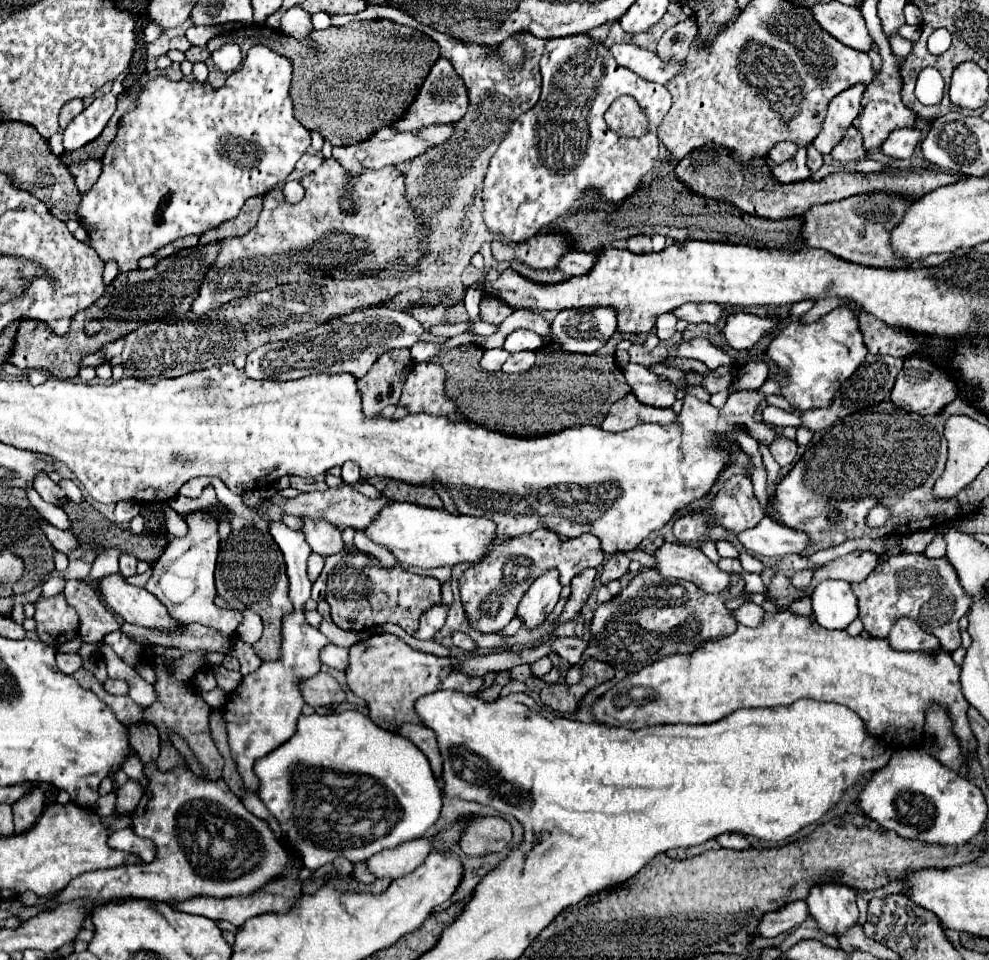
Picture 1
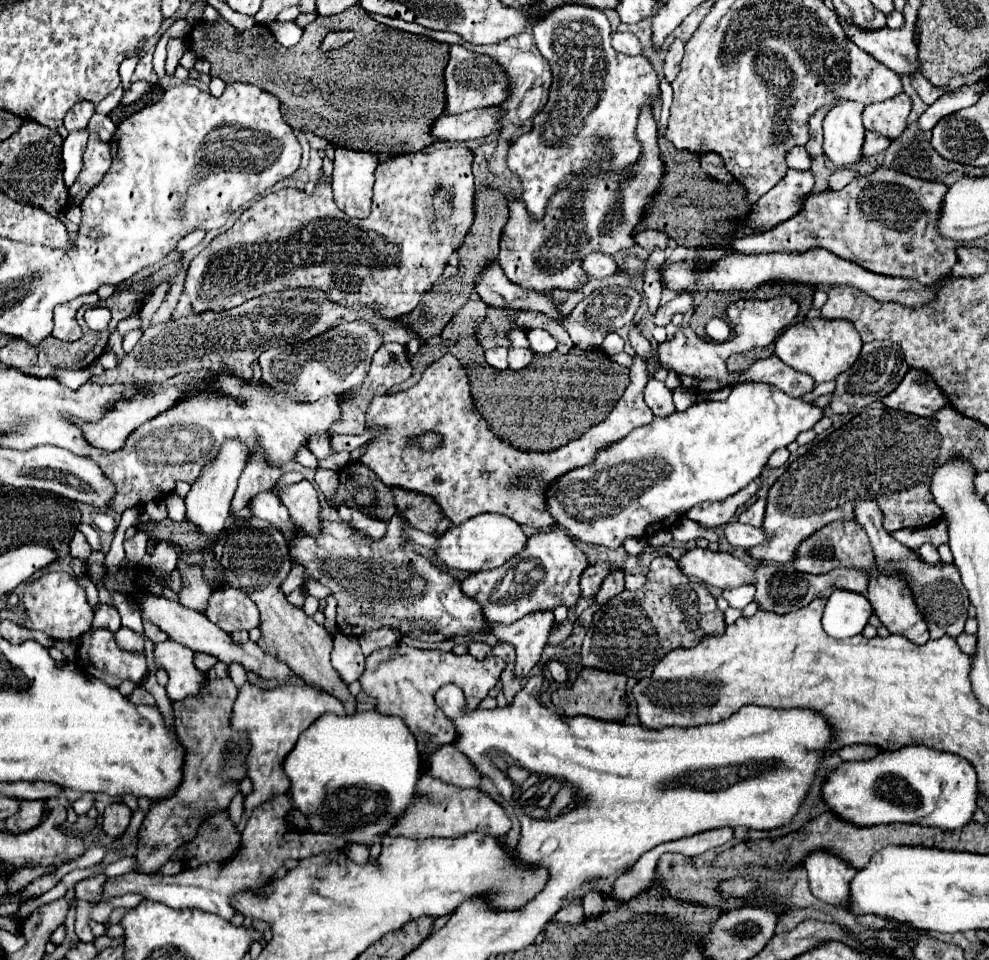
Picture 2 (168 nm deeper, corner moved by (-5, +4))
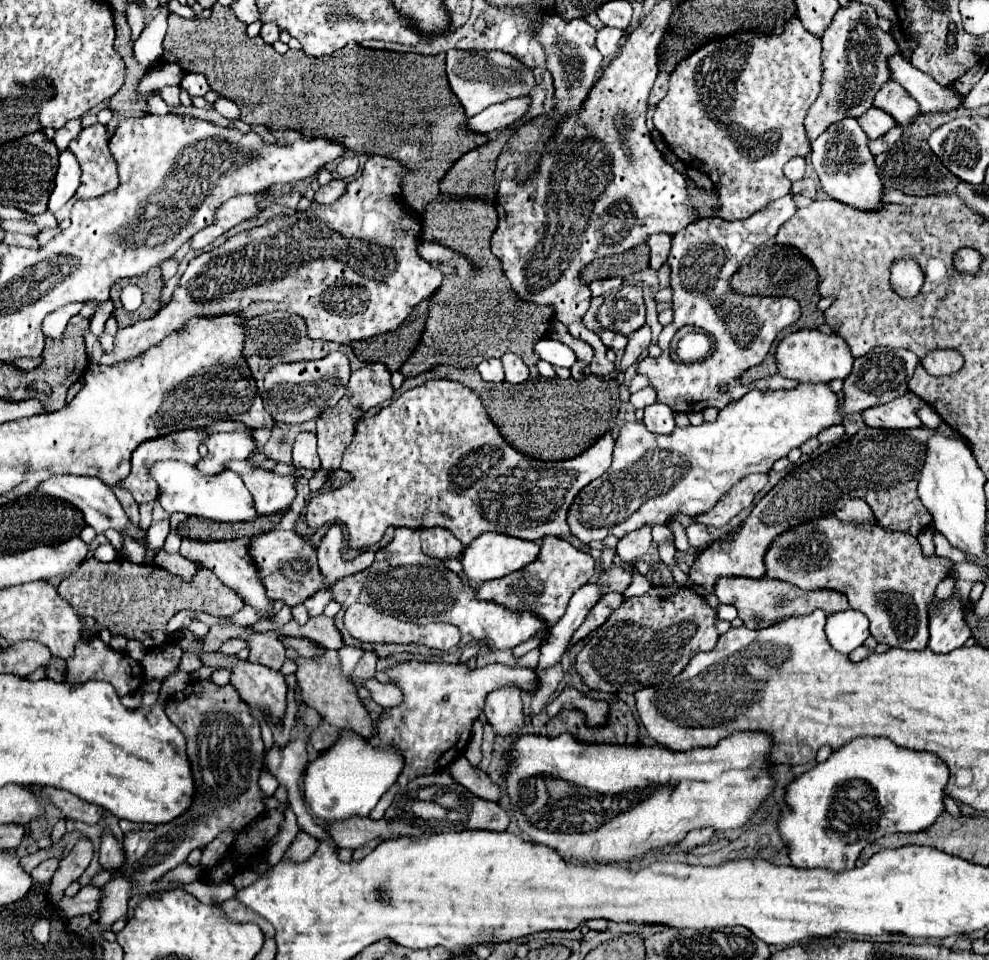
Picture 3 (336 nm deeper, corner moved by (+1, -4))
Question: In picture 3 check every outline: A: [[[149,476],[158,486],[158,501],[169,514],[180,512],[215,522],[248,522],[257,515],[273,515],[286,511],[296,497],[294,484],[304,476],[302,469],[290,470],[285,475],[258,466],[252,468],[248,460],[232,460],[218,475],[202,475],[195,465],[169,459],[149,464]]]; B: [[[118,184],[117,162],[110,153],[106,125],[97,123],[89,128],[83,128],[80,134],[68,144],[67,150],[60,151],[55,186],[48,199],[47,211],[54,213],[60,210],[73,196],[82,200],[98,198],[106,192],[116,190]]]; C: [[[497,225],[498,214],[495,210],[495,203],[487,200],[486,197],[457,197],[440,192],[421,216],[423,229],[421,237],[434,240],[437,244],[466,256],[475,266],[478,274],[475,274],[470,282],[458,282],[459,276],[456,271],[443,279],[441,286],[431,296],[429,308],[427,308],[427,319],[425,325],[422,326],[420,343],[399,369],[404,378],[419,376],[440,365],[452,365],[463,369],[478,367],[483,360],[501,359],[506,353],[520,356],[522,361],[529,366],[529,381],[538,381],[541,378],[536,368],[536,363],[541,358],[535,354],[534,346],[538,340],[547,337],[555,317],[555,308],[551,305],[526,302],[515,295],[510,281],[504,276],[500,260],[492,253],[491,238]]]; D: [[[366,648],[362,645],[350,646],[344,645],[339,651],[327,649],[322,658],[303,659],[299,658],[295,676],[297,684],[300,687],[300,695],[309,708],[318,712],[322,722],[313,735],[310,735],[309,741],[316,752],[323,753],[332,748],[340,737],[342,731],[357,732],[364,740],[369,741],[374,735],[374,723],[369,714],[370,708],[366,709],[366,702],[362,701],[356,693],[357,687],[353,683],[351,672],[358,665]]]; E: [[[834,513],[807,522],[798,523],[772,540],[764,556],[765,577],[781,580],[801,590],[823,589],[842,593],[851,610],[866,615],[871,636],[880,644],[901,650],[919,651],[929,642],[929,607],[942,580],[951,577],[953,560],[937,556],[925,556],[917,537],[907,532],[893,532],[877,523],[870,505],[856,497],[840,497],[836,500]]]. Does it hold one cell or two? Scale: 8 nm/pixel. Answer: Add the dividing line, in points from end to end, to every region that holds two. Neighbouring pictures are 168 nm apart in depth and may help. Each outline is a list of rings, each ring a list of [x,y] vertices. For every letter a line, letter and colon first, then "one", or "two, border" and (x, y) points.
A: two, border (225, 469), (234, 471), (241, 478), (252, 498), (253, 507), (257, 514)
B: two, border (67, 149), (75, 157), (80, 169), (80, 183), (74, 193), (75, 195)
C: one
D: two, border (338, 651), (338, 662), (342, 672), (352, 681)
E: two, border (833, 514), (839, 519), (876, 523)

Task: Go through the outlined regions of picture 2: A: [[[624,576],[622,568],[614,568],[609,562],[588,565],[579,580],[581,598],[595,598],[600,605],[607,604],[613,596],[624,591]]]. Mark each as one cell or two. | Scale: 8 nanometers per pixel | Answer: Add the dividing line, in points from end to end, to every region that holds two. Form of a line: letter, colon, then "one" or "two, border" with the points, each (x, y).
A: two, border (614, 568), (601, 581), (594, 595), (595, 597)

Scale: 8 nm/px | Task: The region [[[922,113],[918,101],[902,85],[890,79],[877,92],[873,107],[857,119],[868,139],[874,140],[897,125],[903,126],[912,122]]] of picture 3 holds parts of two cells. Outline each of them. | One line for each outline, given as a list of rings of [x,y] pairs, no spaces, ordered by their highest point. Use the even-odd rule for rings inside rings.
[[[891,79],[877,92],[873,100],[873,108],[879,108],[890,114],[899,126],[912,122],[923,113],[920,111],[918,101],[914,100],[902,85]]]
[[[870,107],[862,116],[858,117],[858,124],[868,136],[868,139],[874,140],[884,136],[890,129],[897,126],[897,122],[886,112],[879,108]]]

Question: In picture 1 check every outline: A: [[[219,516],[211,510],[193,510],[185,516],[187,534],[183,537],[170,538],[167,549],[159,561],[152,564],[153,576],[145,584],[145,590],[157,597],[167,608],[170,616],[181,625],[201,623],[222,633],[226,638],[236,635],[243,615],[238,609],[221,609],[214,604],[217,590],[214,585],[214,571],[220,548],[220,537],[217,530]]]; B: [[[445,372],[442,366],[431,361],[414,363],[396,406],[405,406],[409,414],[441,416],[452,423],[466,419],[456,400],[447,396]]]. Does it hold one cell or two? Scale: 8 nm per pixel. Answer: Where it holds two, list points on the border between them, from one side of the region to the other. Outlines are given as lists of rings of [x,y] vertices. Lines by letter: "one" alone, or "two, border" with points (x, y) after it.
A: one
B: one

